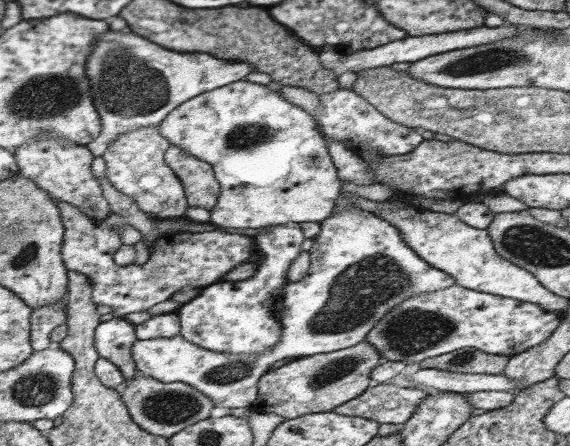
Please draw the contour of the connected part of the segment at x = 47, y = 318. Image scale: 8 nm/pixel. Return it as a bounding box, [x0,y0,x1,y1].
[31,297,69,350]

